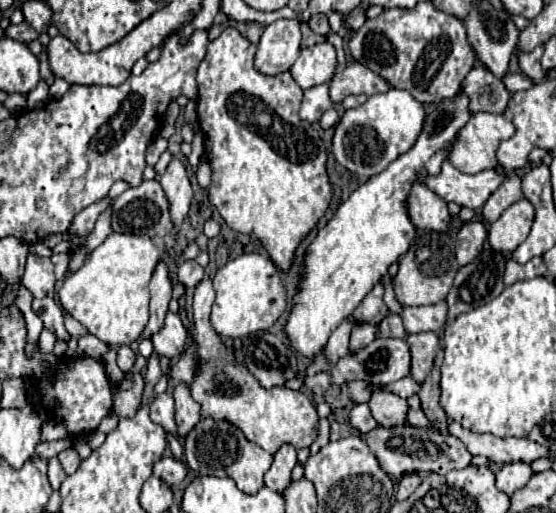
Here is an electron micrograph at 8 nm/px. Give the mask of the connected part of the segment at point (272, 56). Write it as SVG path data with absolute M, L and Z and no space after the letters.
M277 20L269 24L257 44L255 70L267 76L287 72L299 56L301 30L297 20Z

